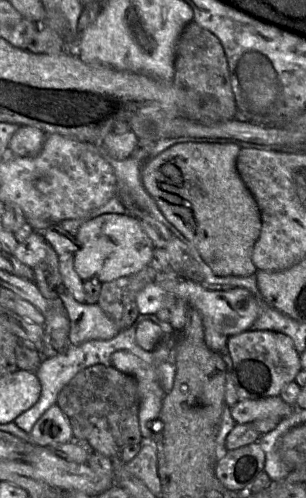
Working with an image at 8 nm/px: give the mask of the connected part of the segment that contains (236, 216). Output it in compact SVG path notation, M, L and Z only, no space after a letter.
M178 143L170 146L150 161L145 162L141 169L142 184L155 201L159 210L164 217L194 245L204 262L217 276L250 276L256 274L258 270L252 263L251 253L253 245L257 241L261 231L260 211L253 195L241 180L236 169L236 159L240 149L239 146L232 143Z

